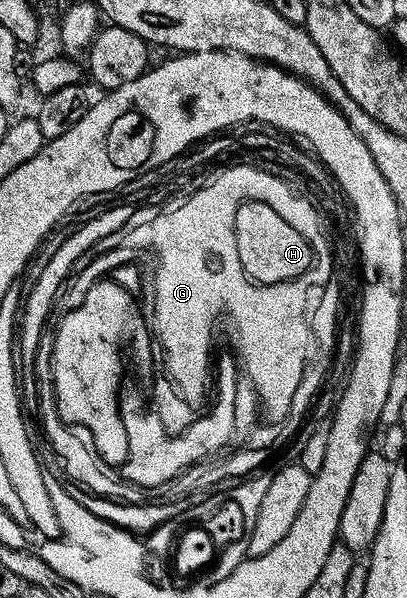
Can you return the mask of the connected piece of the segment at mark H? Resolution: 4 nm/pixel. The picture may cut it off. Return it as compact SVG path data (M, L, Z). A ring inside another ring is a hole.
M233 197L233 223L237 227L239 235L239 245L233 247L235 259L239 265L239 273L247 277L251 283L263 283L269 285L267 289L275 289L281 285L295 285L301 281L305 275L317 269L317 259L319 251L315 251L315 243L303 233L303 219L299 217L297 223L291 223L275 205L261 197Z

